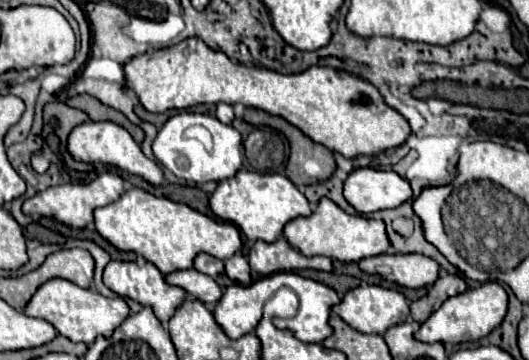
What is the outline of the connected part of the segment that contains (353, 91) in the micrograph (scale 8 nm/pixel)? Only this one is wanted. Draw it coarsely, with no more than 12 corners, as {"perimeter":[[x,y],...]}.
{"perimeter":[[198,37],[124,63],[148,111],[242,103],[350,159],[408,121],[360,77],[282,75]]}

